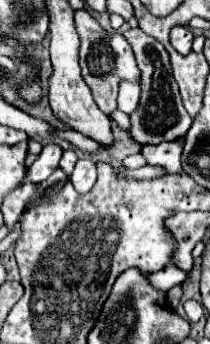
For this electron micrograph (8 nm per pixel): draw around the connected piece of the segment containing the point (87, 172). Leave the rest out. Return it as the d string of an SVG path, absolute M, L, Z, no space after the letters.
M79 159L75 165L75 171L71 173L71 183L79 193L87 193L91 191L91 187L97 181L97 171L95 171L95 163L91 159Z

